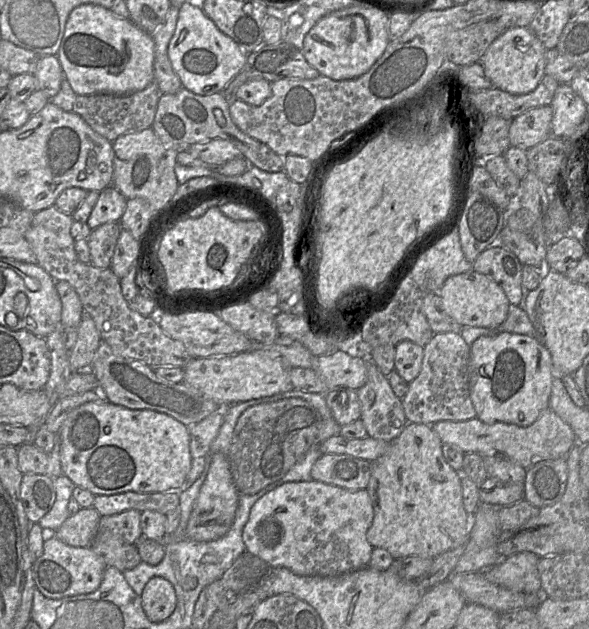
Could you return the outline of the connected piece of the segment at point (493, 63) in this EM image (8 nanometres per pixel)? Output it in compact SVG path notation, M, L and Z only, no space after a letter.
M513 27L490 44L479 62L492 87L514 95L527 94L538 86L545 75L546 48L529 27Z

